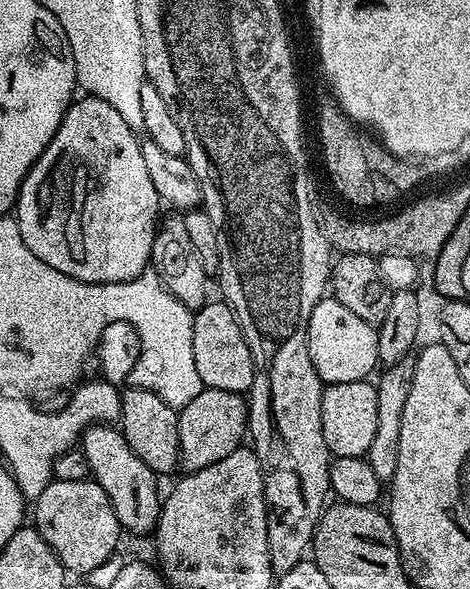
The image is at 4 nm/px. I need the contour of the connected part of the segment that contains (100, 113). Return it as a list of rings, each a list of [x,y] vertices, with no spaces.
[[[86,95],[81,99],[75,100],[66,110],[56,135],[52,135],[52,143],[48,143],[48,147],[40,155],[40,159],[36,159],[36,163],[22,180],[22,190],[19,191],[16,202],[16,220],[20,227],[20,235],[24,239],[24,243],[28,243],[28,251],[32,251],[32,255],[36,255],[36,259],[48,263],[48,267],[56,267],[56,271],[64,271],[64,275],[72,275],[72,279],[80,279],[89,285],[131,281],[133,277],[141,277],[143,273],[147,272],[148,266],[151,264],[150,252],[160,222],[158,192],[156,187],[152,187],[152,179],[148,176],[148,167],[144,164],[142,141],[139,138],[134,138],[137,137],[135,130],[130,129],[128,123],[124,123],[120,111],[116,111],[116,107],[104,103],[99,97]]]

